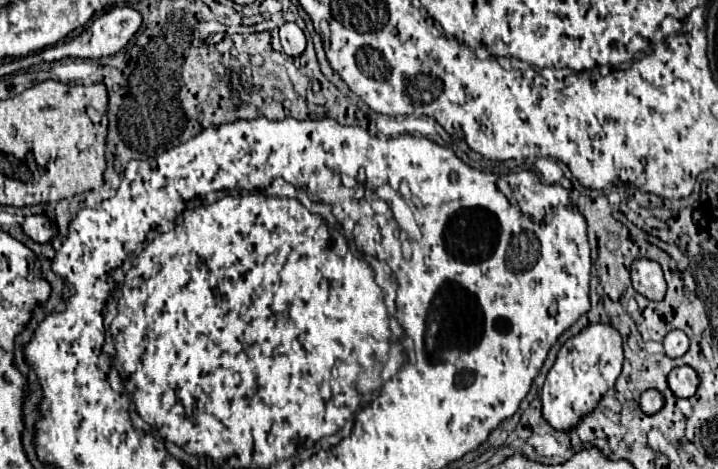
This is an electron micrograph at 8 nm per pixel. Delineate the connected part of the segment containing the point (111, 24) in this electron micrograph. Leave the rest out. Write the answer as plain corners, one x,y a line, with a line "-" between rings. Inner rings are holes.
117,5
111,11
107,11
105,15
99,15
91,23
91,27
85,27
83,33
79,33
75,39
65,41
63,45
57,45
57,47
43,49
43,51
29,55
29,57
35,57
35,61
59,61
65,57
81,57
81,59
109,57
109,55
121,51
129,43
129,39
139,31
139,27
141,27
141,15
129,5

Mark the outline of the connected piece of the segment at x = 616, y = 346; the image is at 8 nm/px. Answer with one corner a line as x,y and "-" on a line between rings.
595,323
585,327
577,337
569,339
555,365
549,369
545,385
541,389
543,419
557,431
569,431
579,425
579,421
591,413
601,397
615,385
623,365
623,341
615,327

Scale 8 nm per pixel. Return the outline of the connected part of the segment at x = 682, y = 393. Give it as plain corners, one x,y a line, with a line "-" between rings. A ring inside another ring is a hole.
675,367
669,375
667,375
667,383
669,389
675,393
675,397
693,397
699,385
699,377
691,367

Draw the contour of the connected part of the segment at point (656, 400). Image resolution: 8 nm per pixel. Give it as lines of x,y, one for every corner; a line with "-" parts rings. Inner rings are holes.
647,389
639,399
639,407
645,415
653,415
663,407
663,395
657,389

